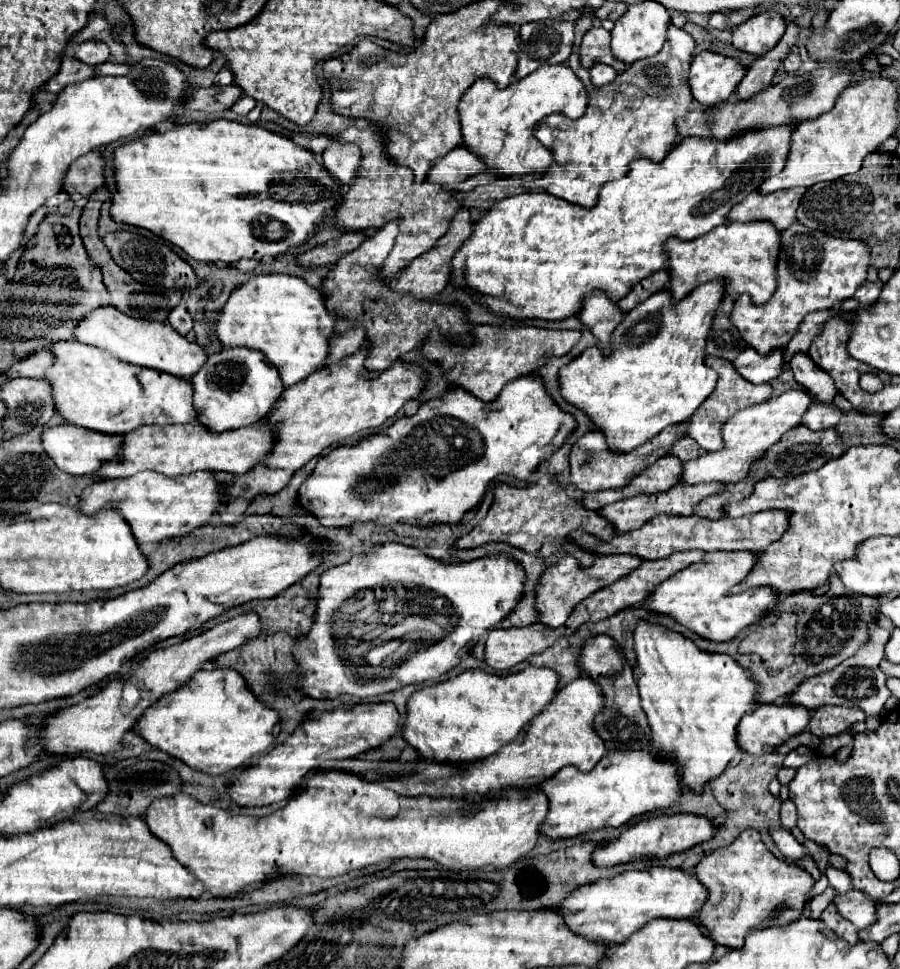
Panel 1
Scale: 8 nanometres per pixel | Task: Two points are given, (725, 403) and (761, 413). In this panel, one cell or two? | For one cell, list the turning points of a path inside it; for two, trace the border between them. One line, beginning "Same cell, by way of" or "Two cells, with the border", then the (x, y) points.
Two cells, with the border (704, 452), (721, 450), (724, 447), (724, 441), (721, 437), (722, 428), (727, 423), (728, 418), (736, 415), (736, 412), (752, 406)

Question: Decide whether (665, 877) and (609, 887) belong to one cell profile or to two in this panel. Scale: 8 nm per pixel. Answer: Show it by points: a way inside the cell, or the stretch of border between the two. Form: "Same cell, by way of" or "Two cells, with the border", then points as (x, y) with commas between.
Same cell, by way of (641, 897)

